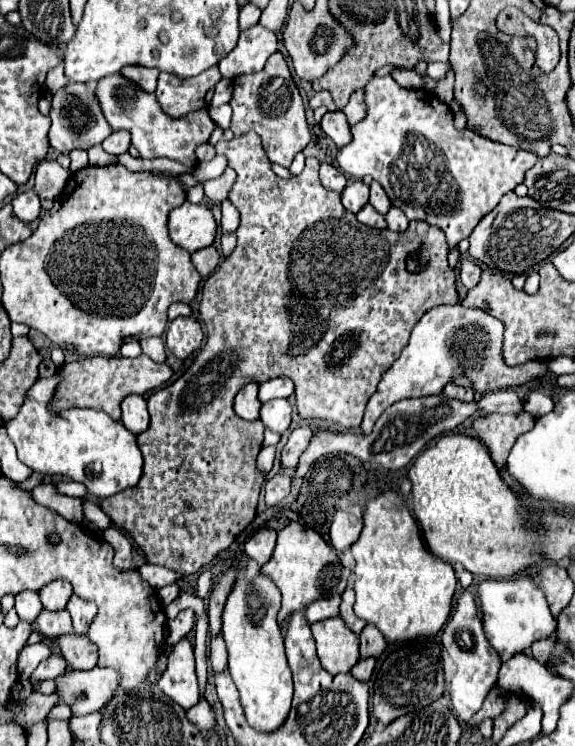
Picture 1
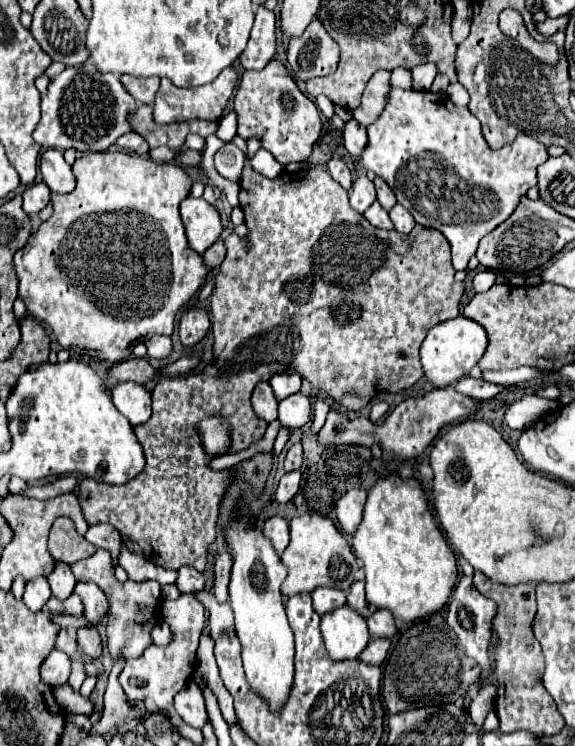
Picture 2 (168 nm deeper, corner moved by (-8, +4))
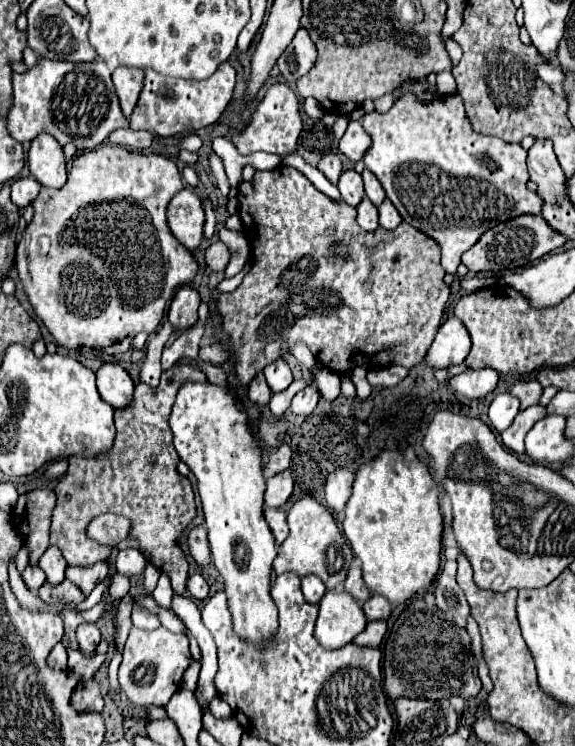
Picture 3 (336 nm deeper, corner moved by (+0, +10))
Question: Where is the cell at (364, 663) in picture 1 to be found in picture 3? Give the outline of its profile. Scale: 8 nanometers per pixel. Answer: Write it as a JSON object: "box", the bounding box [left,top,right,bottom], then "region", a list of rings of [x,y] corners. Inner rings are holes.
{"box":[353,621,387,647],"region":[[[373,621],[365,627],[363,633],[359,633],[353,643],[355,645],[361,645],[361,647],[379,647],[383,637],[385,637],[385,631],[387,631],[387,625],[385,621]]]}

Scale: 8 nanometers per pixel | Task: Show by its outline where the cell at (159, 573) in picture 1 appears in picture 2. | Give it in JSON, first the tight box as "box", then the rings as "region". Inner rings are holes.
{"box":[177,567,205,593],"region":[[[181,567],[177,577],[177,589],[181,593],[195,593],[195,591],[203,591],[205,589],[205,577],[193,569],[193,567]]]}

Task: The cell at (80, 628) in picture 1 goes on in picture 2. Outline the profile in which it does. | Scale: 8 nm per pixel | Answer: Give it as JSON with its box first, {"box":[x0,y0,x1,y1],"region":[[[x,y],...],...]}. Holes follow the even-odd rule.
{"box":[75,581,107,625],"region":[[[79,581],[75,585],[75,593],[83,599],[85,617],[89,619],[89,623],[97,625],[107,613],[107,597],[105,597],[105,593],[95,583],[85,583],[85,581]]]}

